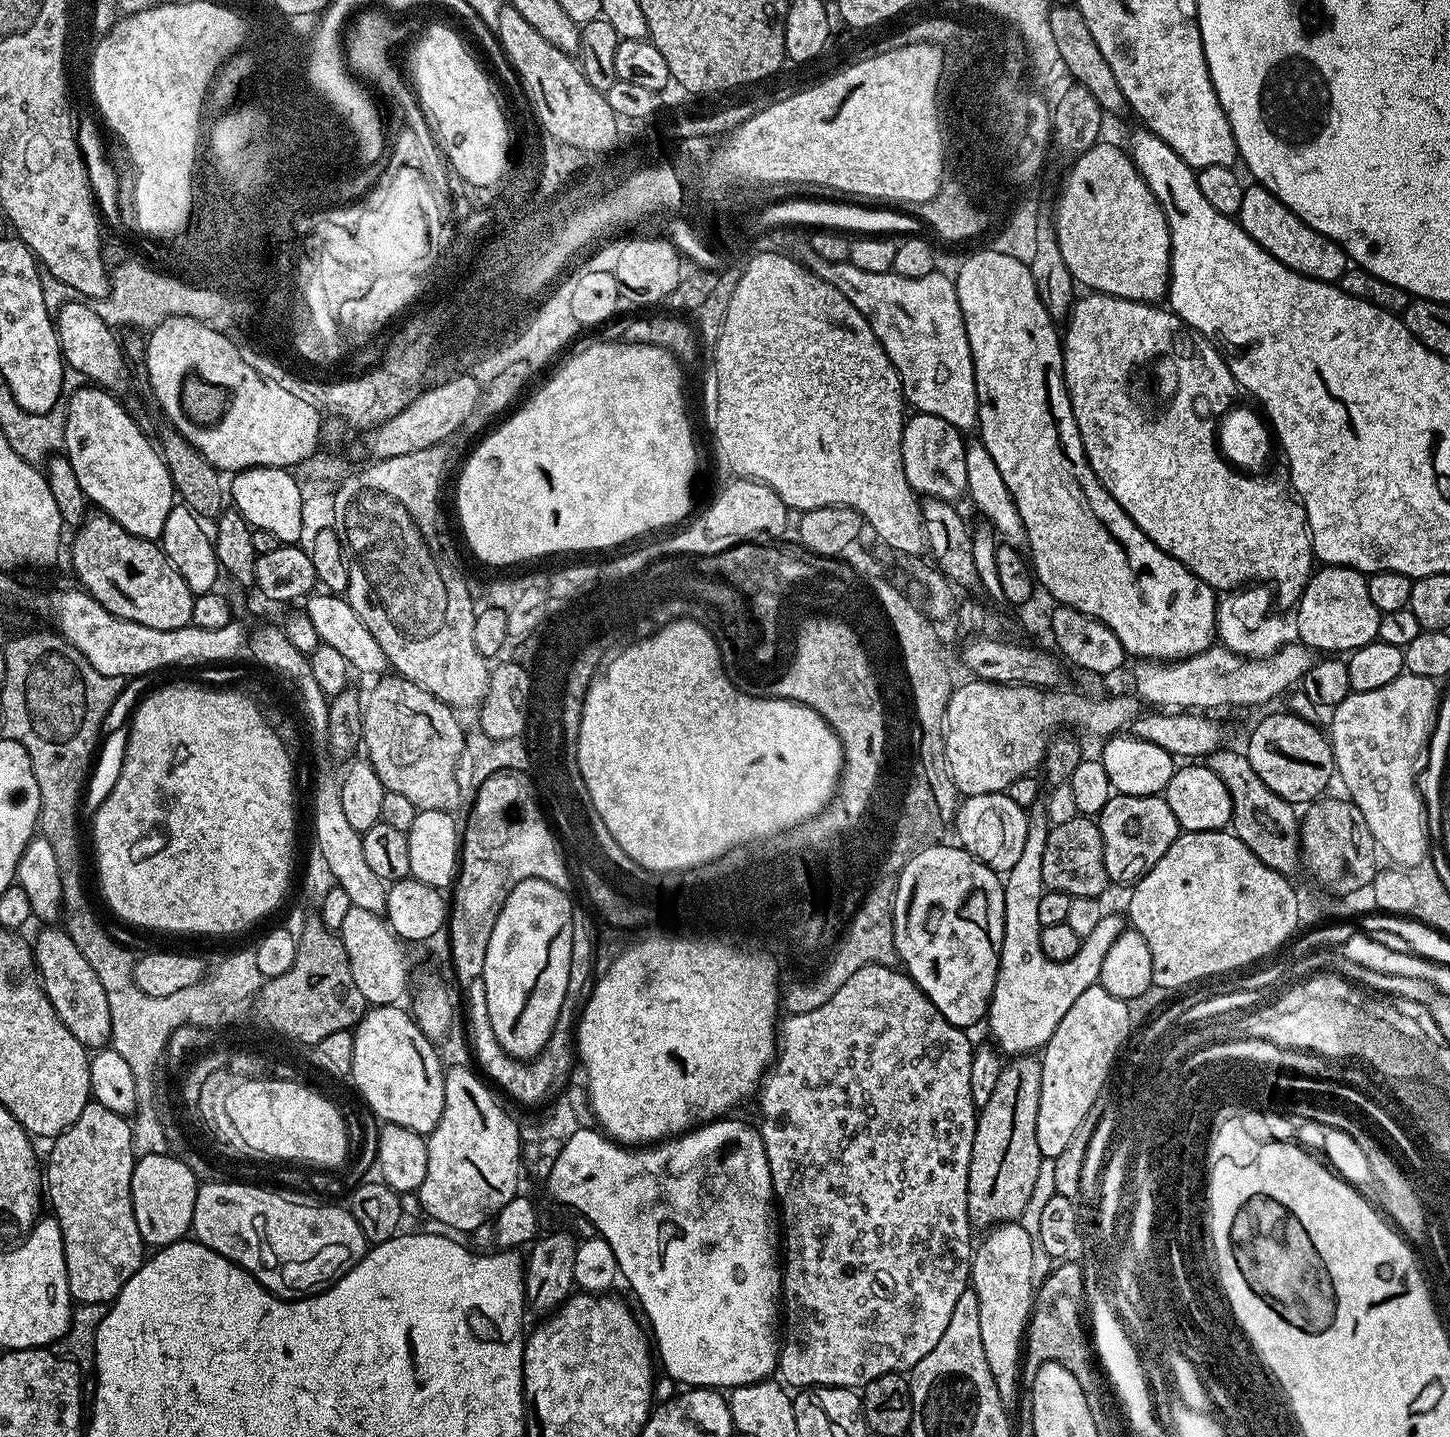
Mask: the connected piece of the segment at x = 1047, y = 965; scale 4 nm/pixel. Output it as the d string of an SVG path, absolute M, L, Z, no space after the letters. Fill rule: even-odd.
M1005 875L1002 883L1004 886L1004 933L1002 934L1000 965L994 982L992 1000L988 1004L986 1025L988 1024L989 1030L992 1031L991 1043L1005 1057L1011 1058L1032 1054L1043 1049L1044 1045L1048 1043L1048 1039L1054 1034L1058 1022L1062 1022L1066 1010L1070 1010L1070 1006L1074 1006L1078 994L1082 994L1082 990L1086 990L1091 984L1099 981L1102 958L1106 958L1106 950L1110 950L1110 946L1114 946L1117 938L1126 931L1126 920L1121 913L1119 916L1112 910L1105 911L1104 916L1098 918L1098 926L1094 926L1094 930L1090 930L1090 934L1082 937L1080 949L1078 954L1074 954L1074 958L1051 960L1046 958L1046 954L1042 954L1041 927L1038 922L1036 900L1031 900L1029 904L1020 904L1020 880L1016 880L1016 876Z

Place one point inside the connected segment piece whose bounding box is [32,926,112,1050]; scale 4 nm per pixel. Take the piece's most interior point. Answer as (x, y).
(72, 987)

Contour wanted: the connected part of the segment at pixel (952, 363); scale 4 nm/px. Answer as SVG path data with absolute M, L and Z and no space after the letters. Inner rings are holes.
M810 247L803 251L804 267L830 282L870 322L900 375L905 401L911 407L913 404L916 412L934 414L955 428L975 429L976 371L953 277L943 276L940 270L926 274L926 278L902 278L893 271L870 274L847 260L826 262Z

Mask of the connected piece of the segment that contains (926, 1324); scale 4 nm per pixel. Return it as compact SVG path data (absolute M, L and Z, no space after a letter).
M867 964L862 966L862 970L854 970L853 976L846 978L846 982L842 982L838 994L834 994L834 998L830 998L830 1002L818 1006L818 1010L810 1010L806 1014L798 1014L797 1016L788 1014L785 1017L778 1028L778 1051L768 1071L765 1072L764 1079L761 1080L758 1089L760 1112L764 1115L760 1120L760 1125L758 1124L758 1131L764 1143L766 1158L770 1162L772 1190L778 1201L779 1215L782 1217L782 1343L780 1345L778 1376L792 1390L803 1390L817 1386L860 1390L865 1384L869 1384L870 1381L882 1374L907 1373L918 1361L926 1358L926 1354L930 1354L930 1350L934 1350L934 1346L938 1346L938 1338L942 1338L946 1325L950 1323L950 1314L954 1314L954 1306L958 1303L958 1298L962 1298L962 1294L969 1291L970 1288L970 1265L974 1251L972 1231L974 1228L968 1219L968 1171L970 1170L970 1158L972 1157L976 1117L978 1115L978 1109L970 1098L970 1062L972 1061L974 1044L968 1041L969 1033L965 1029L953 1026L940 1013L938 1006L934 1006L934 1002L930 1002L926 993L910 979L907 972L887 964Z

